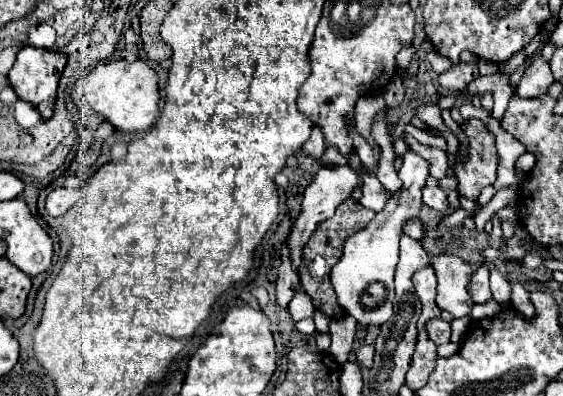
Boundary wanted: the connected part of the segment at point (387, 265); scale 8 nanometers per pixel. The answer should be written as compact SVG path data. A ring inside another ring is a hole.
M405 152L403 156L403 166L399 170L399 178L403 180L403 188L401 192L395 192L387 206L357 234L353 234L351 238L345 240L343 244L343 256L339 258L339 262L331 268L331 284L335 288L337 294L337 302L347 310L347 314L351 314L359 324L383 324L391 318L393 314L393 294L395 294L395 286L393 286L393 274L395 274L395 264L399 260L399 240L405 234L403 226L405 222L417 218L421 214L423 202L421 202L421 190L427 182L429 176L429 166L423 158L419 158L413 152ZM371 282L383 282L387 288L387 298L383 304L379 304L377 308L367 308L361 304L361 294L365 292L365 288Z

